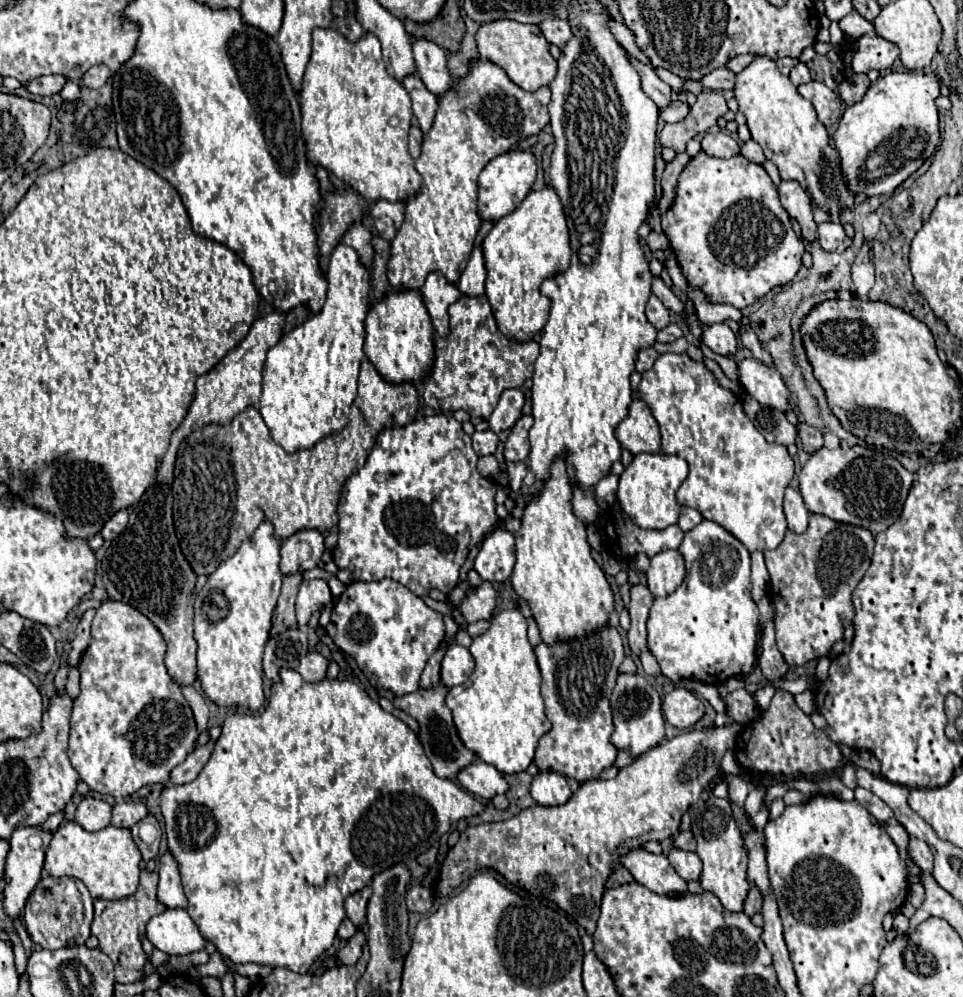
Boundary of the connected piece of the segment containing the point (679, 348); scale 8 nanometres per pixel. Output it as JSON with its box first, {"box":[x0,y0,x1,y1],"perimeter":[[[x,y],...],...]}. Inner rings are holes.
{"box":[654,338,688,354],"perimeter":[[[678,338],[678,340],[672,342],[672,344],[660,344],[660,342],[656,342],[654,348],[656,348],[660,354],[664,354],[664,352],[680,352],[680,354],[684,354],[686,348],[688,348],[688,342],[686,342],[684,338]]]}

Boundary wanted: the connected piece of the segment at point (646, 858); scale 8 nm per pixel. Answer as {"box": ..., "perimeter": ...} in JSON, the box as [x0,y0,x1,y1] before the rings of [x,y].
{"box":[618,848,686,894],"perimeter":[[[632,848],[628,854],[620,856],[618,862],[630,870],[630,874],[644,886],[648,886],[656,894],[686,894],[686,880],[676,874],[676,870],[670,866],[668,858],[664,854],[652,854],[644,848]]]}

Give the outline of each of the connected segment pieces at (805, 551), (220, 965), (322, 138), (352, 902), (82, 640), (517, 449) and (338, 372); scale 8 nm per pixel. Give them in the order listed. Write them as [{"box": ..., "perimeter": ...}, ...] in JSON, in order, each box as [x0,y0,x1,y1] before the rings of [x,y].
[{"box":[764,514,872,666],"perimeter":[[[812,514],[804,534],[786,532],[776,550],[764,552],[770,572],[768,598],[776,610],[776,644],[790,666],[826,656],[842,640],[844,628],[854,620],[850,594],[868,570],[872,550],[870,530]]]},{"box":[196,952,228,978],"perimeter":[[[218,952],[210,955],[209,961],[204,965],[204,967],[202,964],[196,966],[196,968],[201,978],[208,976],[222,978],[228,971],[228,966]]]},{"box":[302,28,420,200],"perimeter":[[[328,28],[314,30],[312,56],[306,66],[302,94],[302,136],[306,140],[306,156],[310,162],[324,166],[344,184],[352,184],[366,200],[400,200],[420,192],[420,174],[408,152],[408,130],[412,122],[412,104],[406,88],[386,72],[380,42],[374,34],[366,34],[360,42],[348,42],[340,32]]]},{"box":[346,886,372,926],"perimeter":[[[364,886],[362,890],[346,898],[346,914],[354,922],[354,926],[366,926],[366,904],[370,896],[372,896],[372,888]]]},{"box":[68,608,96,666],"perimeter":[[[94,608],[86,610],[84,616],[82,616],[82,620],[80,620],[80,624],[76,626],[76,636],[74,636],[74,640],[70,642],[70,644],[72,644],[72,652],[68,654],[68,664],[70,664],[70,666],[76,666],[76,664],[78,664],[78,660],[82,658],[84,650],[86,650],[88,644],[90,644],[90,624],[92,624],[94,614],[96,614]]]},{"box":[504,416,532,462],"perimeter":[[[522,416],[514,428],[510,430],[510,436],[506,440],[506,446],[504,446],[504,458],[508,462],[518,462],[518,460],[524,460],[530,452],[530,444],[528,444],[528,430],[532,426],[532,416]]]},{"box":[254,244,370,454],"perimeter":[[[338,244],[336,252],[330,256],[328,264],[328,296],[318,314],[308,318],[304,324],[290,330],[278,340],[266,354],[262,370],[262,394],[254,408],[262,414],[272,440],[276,440],[288,454],[298,450],[308,450],[320,440],[338,434],[344,424],[348,424],[350,404],[356,398],[358,370],[364,358],[364,318],[368,314],[368,294],[370,294],[370,276],[368,270],[360,264],[354,248]]]}]

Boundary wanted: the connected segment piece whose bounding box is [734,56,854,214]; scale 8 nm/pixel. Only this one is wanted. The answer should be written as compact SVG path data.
M756 56L744 72L736 74L734 98L738 100L740 112L746 116L752 140L756 140L764 156L778 166L782 180L798 180L806 194L826 212L840 214L846 206L854 204L854 194L844 184L840 158L830 146L826 128L818 122L812 104L798 94L788 76L780 74L772 58Z

